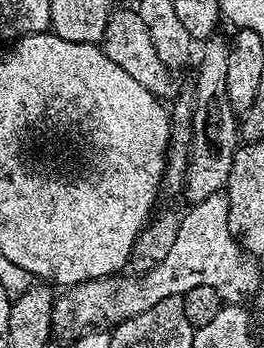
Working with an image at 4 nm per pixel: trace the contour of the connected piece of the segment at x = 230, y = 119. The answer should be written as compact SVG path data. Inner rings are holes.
M209 35L203 41L200 65L196 68L196 85L190 89L192 98L192 137L188 142L188 165L184 170L182 196L188 202L217 195L227 185L232 159L238 147L238 114L230 106L226 94L228 40Z

